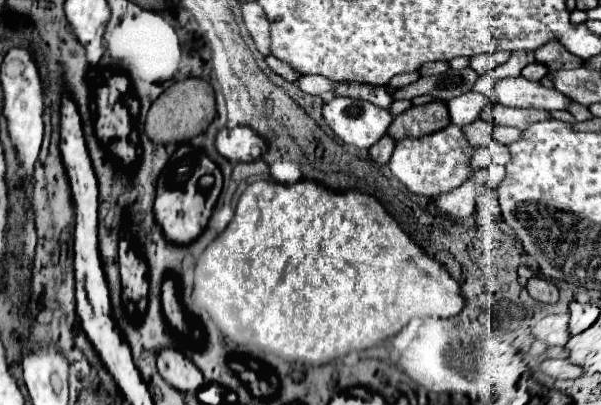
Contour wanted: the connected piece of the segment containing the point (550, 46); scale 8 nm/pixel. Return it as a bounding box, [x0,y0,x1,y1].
[535,41,585,71]

